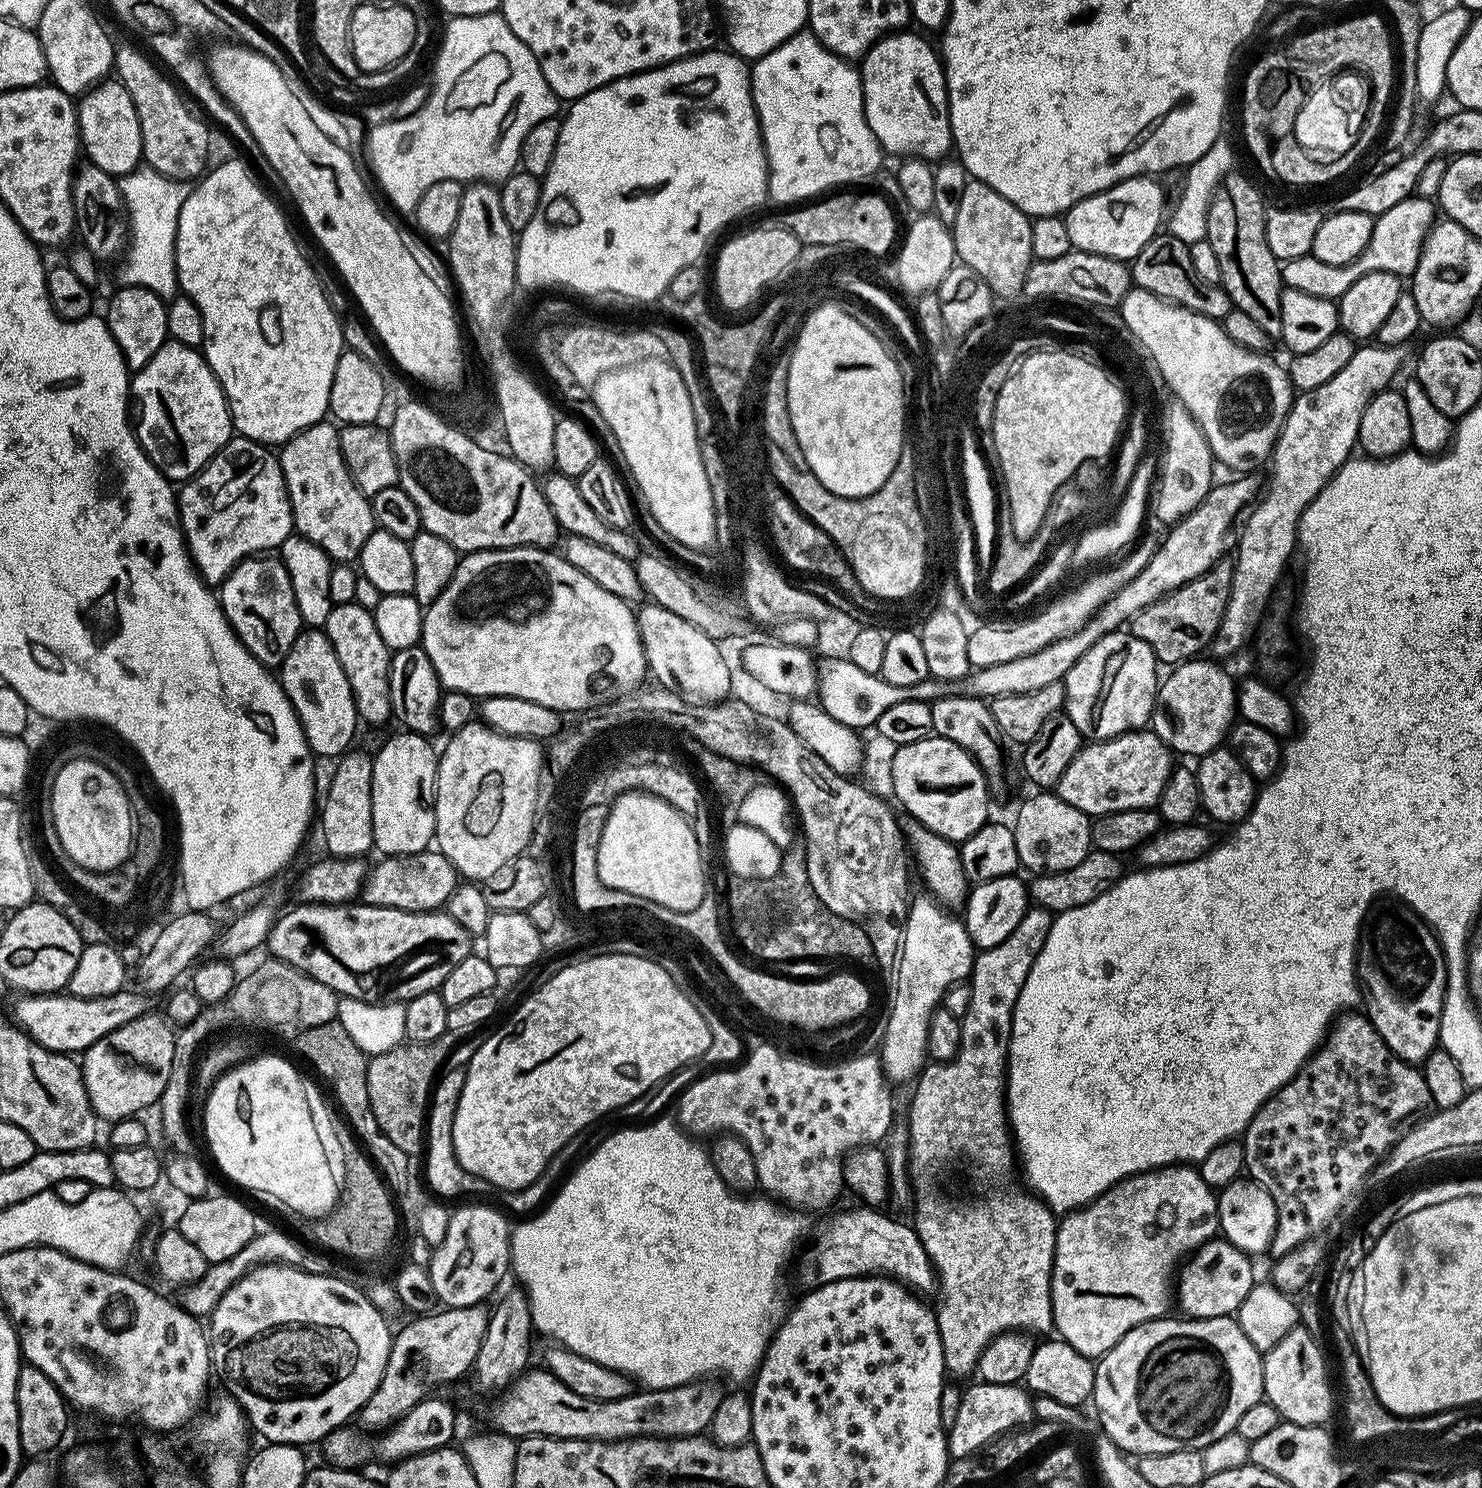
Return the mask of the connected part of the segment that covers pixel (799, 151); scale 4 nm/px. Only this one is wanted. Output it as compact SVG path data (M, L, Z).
M810 30L795 32L786 42L782 42L764 56L759 56L751 65L750 75L752 78L752 101L756 107L756 117L760 123L760 137L764 139L764 153L768 159L768 200L771 203L796 206L801 202L811 201L829 190L839 189L836 188L839 184L856 184L859 180L864 180L867 176L872 176L879 170L882 149L866 122L864 91L862 90L859 71L849 61L843 60L841 56L830 50L826 50L826 46L822 46L822 42L818 42L818 38L813 32Z

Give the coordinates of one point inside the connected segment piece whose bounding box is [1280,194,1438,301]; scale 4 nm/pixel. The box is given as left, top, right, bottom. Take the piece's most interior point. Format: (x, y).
(1397, 237)

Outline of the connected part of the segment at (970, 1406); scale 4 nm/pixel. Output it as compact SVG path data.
M976 1382L973 1388L964 1388L958 1406L958 1418L954 1426L947 1429L949 1457L965 1456L971 1452L977 1452L983 1444L988 1444L1005 1432L1013 1431L1021 1426L1033 1423L1032 1396L1023 1387L1015 1384L997 1384L995 1382Z

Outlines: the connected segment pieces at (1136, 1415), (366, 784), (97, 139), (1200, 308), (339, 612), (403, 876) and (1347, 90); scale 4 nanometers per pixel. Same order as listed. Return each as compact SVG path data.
M1219 1316L1205 1320L1168 1319L1161 1318L1138 1325L1134 1330L1125 1334L1105 1356L1099 1357L1095 1361L1096 1377L1094 1378L1091 1403L1096 1404L1097 1410L1100 1411L1100 1424L1104 1427L1101 1428L1103 1435L1110 1437L1125 1454L1136 1452L1137 1457L1142 1457L1146 1454L1170 1454L1170 1450L1186 1450L1187 1448L1202 1450L1206 1446L1210 1446L1210 1442L1218 1442L1218 1438L1235 1432L1238 1418L1242 1418L1242 1413L1250 1410L1250 1406L1254 1406L1259 1400L1264 1399L1264 1357L1256 1349L1254 1342L1250 1342L1250 1338L1246 1338L1246 1334L1242 1334L1242 1326L1236 1319L1232 1316Z
M349 750L335 761L332 781L328 784L328 793L323 793L322 807L318 812L318 828L324 831L324 844L328 847L329 857L340 856L344 860L367 857L373 851L374 826L372 825L372 756L369 753Z
M108 78L96 85L91 92L79 97L76 118L80 126L80 142L85 157L111 176L123 178L141 167L142 130L134 102L119 79Z
M1158 234L1150 242L1146 242L1144 249L1130 261L1130 271L1135 287L1150 290L1150 294L1158 298L1180 304L1211 320L1223 322L1226 314L1233 310L1232 300L1225 294L1223 287L1206 282L1206 278L1202 278L1202 274L1194 270L1188 245L1171 234Z
M358 603L337 604L330 610L330 618L326 618L324 633L334 646L334 654L338 654L338 662L342 662L342 670L350 682L350 690L354 698L357 717L368 724L384 724L393 719L390 702L390 666L392 653L386 642L382 642L382 634L378 634L378 626L374 626L371 611Z
M438 850L415 852L409 856L384 856L371 865L359 899L370 906L397 908L407 912L435 912L447 905L454 894L458 873Z
M1345 70L1336 73L1331 80L1325 80L1323 84L1313 88L1302 110L1298 110L1292 127L1294 140L1312 154L1339 154L1350 150L1368 119L1371 98L1371 87L1359 71Z

